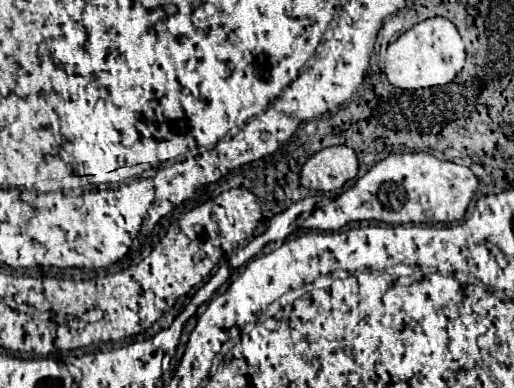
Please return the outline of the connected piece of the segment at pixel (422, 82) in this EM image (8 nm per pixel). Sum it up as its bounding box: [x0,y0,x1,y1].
[384,17,465,91]

